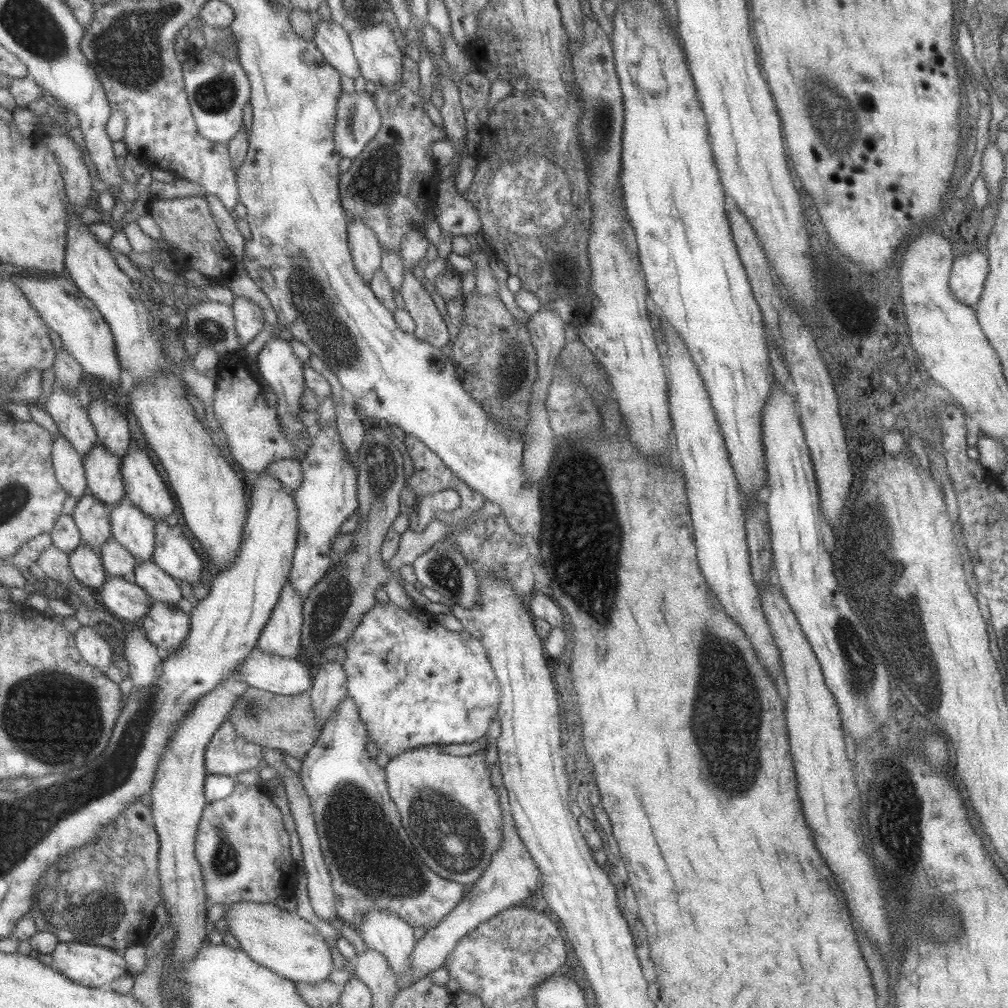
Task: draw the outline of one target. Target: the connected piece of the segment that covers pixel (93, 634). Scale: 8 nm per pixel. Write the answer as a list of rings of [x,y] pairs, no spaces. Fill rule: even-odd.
[[[81,626],[76,632],[76,642],[85,660],[103,672],[114,664],[114,646],[98,626]]]

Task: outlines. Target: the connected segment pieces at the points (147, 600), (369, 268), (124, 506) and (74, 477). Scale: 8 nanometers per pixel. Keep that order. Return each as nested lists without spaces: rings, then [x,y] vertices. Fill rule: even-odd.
[[[115,575],[108,576],[98,596],[112,615],[133,624],[146,618],[153,603],[152,596],[139,583]]]
[[[355,218],[349,222],[349,238],[355,267],[365,283],[371,286],[375,273],[382,268],[384,254],[378,235],[360,218]]]
[[[125,497],[112,510],[114,537],[127,547],[141,562],[154,558],[156,549],[155,518],[139,510],[138,506]]]
[[[59,429],[58,435],[54,436],[52,451],[58,481],[71,496],[80,500],[89,492],[84,456],[79,454],[73,443]]]

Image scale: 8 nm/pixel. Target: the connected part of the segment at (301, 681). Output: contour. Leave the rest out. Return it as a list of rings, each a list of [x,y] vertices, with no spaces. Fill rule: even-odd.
[[[255,648],[253,652],[237,668],[240,678],[248,686],[265,689],[277,694],[292,695],[311,690],[311,677],[315,675],[315,667],[307,667],[295,658],[283,656],[279,653],[268,653]]]

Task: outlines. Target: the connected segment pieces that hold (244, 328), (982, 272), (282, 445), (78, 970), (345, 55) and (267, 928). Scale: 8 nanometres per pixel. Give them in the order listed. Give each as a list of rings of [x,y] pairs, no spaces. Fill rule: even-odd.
[[[237,297],[232,308],[236,317],[236,329],[244,348],[266,327],[267,320],[261,307],[249,299]]]
[[[971,248],[967,254],[954,258],[948,276],[949,293],[955,301],[971,307],[977,304],[988,272],[988,258],[982,248]]]
[[[230,354],[219,362],[218,380],[215,395],[215,418],[226,434],[227,444],[234,459],[245,470],[247,477],[260,474],[272,462],[289,458],[303,461],[312,449],[316,437],[309,432],[300,443],[294,443],[282,425],[277,408],[271,408],[265,402],[265,389],[254,370],[247,366],[245,358]]]
[[[61,942],[52,956],[54,969],[90,988],[107,988],[111,982],[129,973],[123,953],[108,946]]]
[[[318,17],[315,18],[318,22],[315,42],[331,66],[334,66],[343,76],[353,79],[363,75],[350,33],[332,19],[321,21]]]
[[[253,901],[233,902],[226,907],[225,915],[228,931],[241,943],[240,948],[247,951],[259,964],[274,970],[294,982],[323,982],[333,974],[333,956],[329,941],[309,922],[303,920],[297,912],[291,912],[273,903]]]

